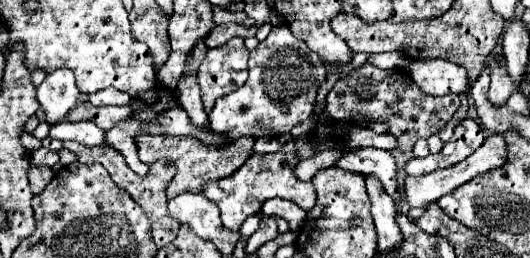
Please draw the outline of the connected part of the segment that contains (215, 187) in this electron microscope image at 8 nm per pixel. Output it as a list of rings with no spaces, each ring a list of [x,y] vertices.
[[[290,141],[290,143],[282,145],[280,151],[270,153],[270,155],[252,153],[250,159],[236,173],[232,173],[230,177],[224,177],[216,183],[206,183],[202,187],[202,195],[206,199],[212,199],[220,207],[222,221],[230,231],[240,231],[246,217],[260,213],[262,203],[266,199],[272,199],[272,197],[294,201],[304,211],[310,211],[316,205],[316,189],[312,187],[312,183],[300,183],[298,177],[294,175],[294,169],[300,161],[296,151],[298,151],[296,143]]]

